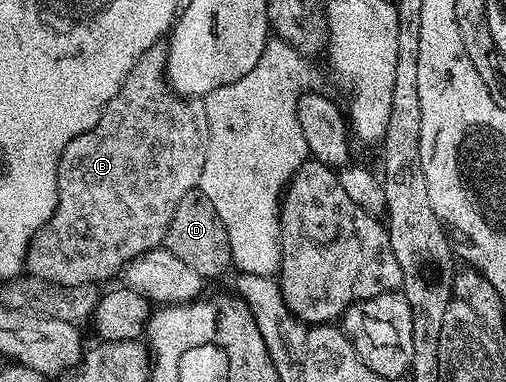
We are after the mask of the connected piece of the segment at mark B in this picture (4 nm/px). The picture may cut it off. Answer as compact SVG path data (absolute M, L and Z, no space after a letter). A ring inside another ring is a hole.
M162 44L150 45L136 60L132 72L124 80L120 92L112 96L112 100L104 108L100 120L91 130L76 136L68 144L68 148L62 150L60 164L58 165L58 203L52 212L52 216L36 232L36 236L26 249L25 269L38 278L43 278L56 284L75 286L76 284L97 283L97 278L108 278L112 274L121 275L136 256L140 256L149 250L159 249L165 243L166 233L172 224L172 216L176 212L176 204L188 196L188 192L199 189L198 181L204 172L204 160L208 152L208 116L205 105L196 98L183 98L175 93L166 80L166 47Z

